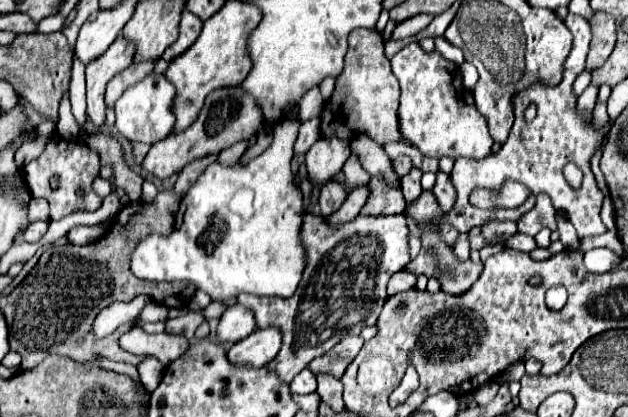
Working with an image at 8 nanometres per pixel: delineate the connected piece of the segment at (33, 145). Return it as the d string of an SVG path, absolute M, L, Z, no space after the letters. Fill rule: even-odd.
M54 132L54 134L50 134L50 136L38 136L38 138L32 140L32 142L24 142L24 144L16 150L16 164L18 164L20 168L24 168L32 158L36 158L36 156L42 152L42 148L44 148L46 144L50 144L52 140L58 140L58 138L60 138L60 134Z

